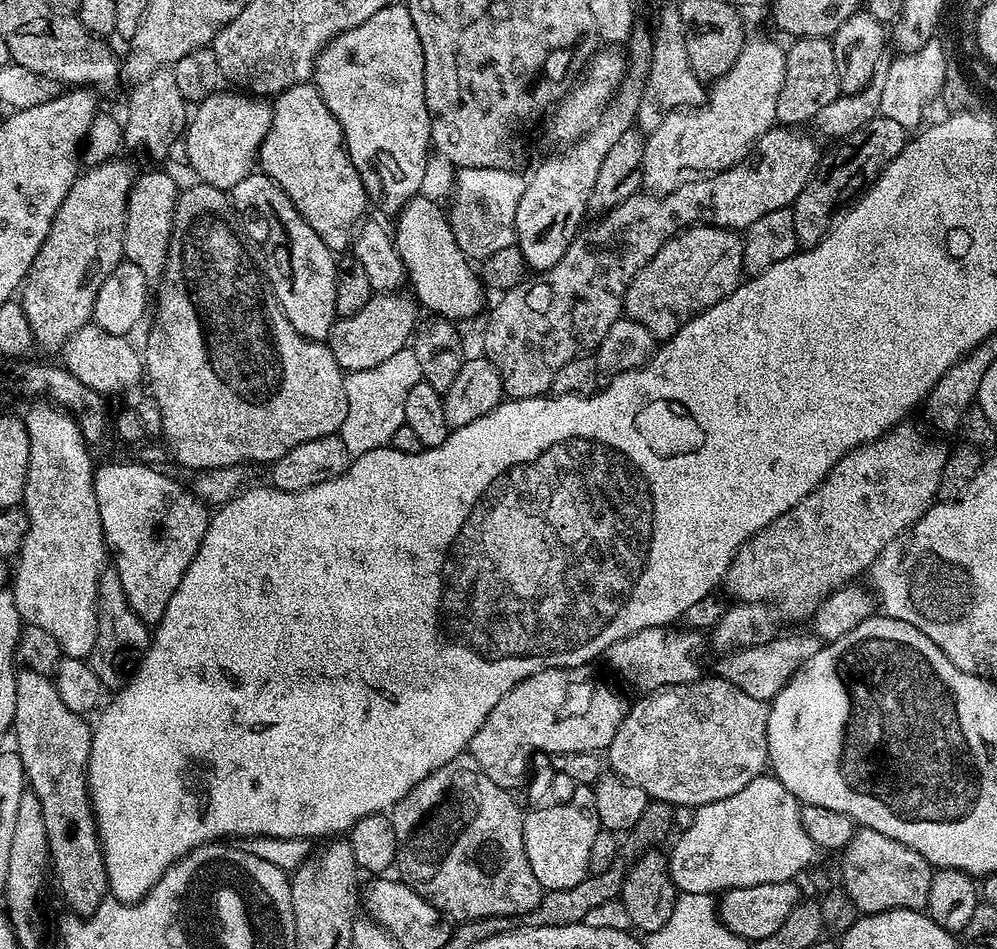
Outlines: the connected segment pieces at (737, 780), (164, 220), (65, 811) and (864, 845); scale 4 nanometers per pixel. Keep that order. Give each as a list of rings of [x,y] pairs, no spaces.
[[[713,674],[709,680],[697,678],[688,684],[666,684],[662,688],[656,689],[654,692],[641,695],[640,701],[636,705],[629,707],[622,718],[622,726],[618,726],[618,734],[614,734],[614,738],[608,743],[606,749],[606,764],[608,764],[615,775],[628,780],[634,786],[642,786],[642,790],[646,790],[649,798],[654,800],[665,800],[667,803],[675,805],[688,805],[693,809],[697,809],[701,804],[709,804],[710,802],[718,802],[722,798],[730,798],[730,794],[738,794],[738,790],[742,790],[742,786],[746,786],[754,778],[758,778],[769,767],[768,762],[768,710],[769,705],[758,698],[750,698],[750,694],[746,694],[738,686],[734,686],[729,680],[725,680],[719,674]]]
[[[141,171],[128,192],[124,223],[124,260],[136,264],[139,270],[144,272],[148,282],[159,281],[160,275],[164,273],[174,226],[177,195],[176,180],[168,172]]]
[[[21,667],[16,674],[16,705],[14,706],[14,718],[12,719],[12,732],[14,740],[16,736],[16,744],[14,751],[22,758],[22,766],[24,767],[24,779],[27,787],[35,792],[38,801],[42,804],[43,821],[46,822],[46,838],[48,839],[48,854],[50,857],[51,867],[56,867],[56,880],[60,883],[60,892],[64,895],[64,900],[68,903],[67,911],[74,916],[92,916],[94,910],[98,910],[98,906],[102,906],[102,902],[109,895],[108,875],[106,874],[106,866],[104,865],[104,852],[100,849],[100,833],[96,830],[96,815],[92,813],[92,800],[88,797],[88,759],[90,758],[90,750],[92,749],[92,733],[93,729],[89,721],[83,716],[74,714],[74,710],[69,710],[62,703],[62,698],[58,698],[58,690],[55,683],[49,677],[38,674],[34,670]]]
[[[857,827],[854,838],[843,849],[844,861],[840,876],[844,893],[852,899],[857,913],[885,912],[895,908],[909,908],[915,912],[927,909],[930,898],[930,878],[934,871],[931,864],[910,846],[878,834],[878,830]]]

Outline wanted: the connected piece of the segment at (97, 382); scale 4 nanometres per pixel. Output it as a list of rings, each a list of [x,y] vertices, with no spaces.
[[[89,322],[82,326],[62,345],[64,352],[63,367],[68,369],[82,386],[101,394],[108,392],[128,392],[136,388],[145,379],[144,358],[139,347],[130,342],[127,335],[115,336],[107,333],[96,323]]]

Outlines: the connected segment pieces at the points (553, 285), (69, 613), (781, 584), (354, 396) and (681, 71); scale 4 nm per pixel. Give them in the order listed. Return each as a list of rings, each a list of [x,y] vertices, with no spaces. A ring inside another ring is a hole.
[[[774,126],[766,134],[762,134],[762,138],[756,141],[752,151],[743,160],[738,161],[734,166],[730,166],[726,170],[704,174],[699,178],[685,179],[674,191],[664,195],[653,195],[644,190],[637,192],[635,196],[626,198],[626,202],[622,202],[618,206],[614,206],[610,211],[603,213],[597,219],[600,220],[597,224],[590,225],[591,223],[589,223],[587,227],[577,232],[576,238],[570,242],[570,246],[566,250],[566,254],[562,254],[562,258],[553,268],[533,275],[531,277],[533,280],[531,278],[523,279],[520,284],[503,293],[499,297],[500,301],[493,306],[492,313],[490,313],[491,308],[487,313],[487,316],[489,316],[488,321],[484,324],[484,348],[482,348],[482,352],[498,370],[498,374],[502,378],[505,397],[509,400],[529,400],[535,396],[551,393],[554,374],[558,374],[558,370],[562,370],[562,366],[566,366],[566,362],[570,362],[575,356],[591,353],[600,345],[602,338],[606,338],[606,330],[610,330],[610,326],[614,326],[614,322],[621,319],[624,312],[624,295],[627,292],[627,287],[630,286],[631,280],[658,254],[658,250],[662,249],[664,243],[674,238],[684,229],[692,225],[708,225],[710,227],[733,230],[747,230],[751,224],[758,222],[758,218],[762,218],[762,214],[770,214],[770,210],[791,208],[796,203],[798,194],[802,194],[806,182],[810,182],[810,178],[816,173],[816,166],[822,159],[822,152],[816,149],[815,138],[810,133],[804,131],[808,130],[800,126]]]
[[[36,402],[33,404],[36,405],[29,410],[28,416],[25,415],[23,417],[24,425],[30,438],[30,462],[28,463],[28,477],[26,478],[24,498],[22,501],[24,513],[28,515],[28,529],[24,535],[24,541],[18,553],[18,559],[15,561],[15,563],[17,562],[16,566],[14,564],[14,579],[11,581],[10,590],[14,594],[14,602],[18,602],[18,614],[24,624],[33,624],[34,626],[38,626],[38,630],[46,630],[46,634],[52,635],[54,642],[58,642],[60,651],[64,656],[88,658],[91,657],[92,647],[98,634],[98,614],[96,613],[98,580],[100,573],[106,567],[104,527],[102,526],[102,518],[98,514],[98,498],[94,498],[94,486],[92,485],[94,463],[92,464],[92,456],[88,453],[90,451],[90,445],[85,440],[84,435],[80,433],[80,425],[77,424],[75,416],[51,402]]]
[[[905,422],[891,428],[885,436],[879,436],[877,440],[871,440],[869,444],[858,446],[854,450],[850,450],[838,463],[832,467],[830,474],[821,482],[818,487],[810,494],[806,494],[806,498],[802,498],[802,502],[798,502],[798,506],[794,506],[794,510],[786,510],[786,514],[782,514],[774,522],[770,522],[770,526],[766,526],[762,530],[758,530],[758,534],[754,534],[746,543],[738,550],[738,554],[734,554],[732,565],[728,568],[728,572],[724,575],[722,581],[723,587],[728,587],[728,592],[736,602],[746,604],[754,604],[762,602],[763,604],[775,604],[780,610],[781,617],[792,620],[807,621],[818,610],[818,606],[831,592],[838,588],[845,587],[855,576],[863,577],[871,568],[873,562],[878,558],[878,554],[882,554],[882,550],[886,550],[886,546],[890,546],[890,542],[894,542],[900,535],[904,533],[914,522],[918,522],[918,518],[922,518],[922,514],[926,514],[926,510],[932,507],[937,499],[936,491],[938,490],[938,482],[942,478],[942,466],[946,466],[946,458],[949,449],[943,448],[936,440],[927,440],[918,429],[912,425],[912,422]]]
[[[413,347],[403,348],[391,358],[386,358],[384,363],[380,363],[370,370],[349,372],[344,377],[347,396],[346,419],[340,427],[338,433],[343,445],[351,457],[361,456],[369,453],[370,450],[387,447],[394,436],[394,431],[398,430],[405,423],[406,397],[414,386],[420,384],[423,377],[420,370],[419,361]]]
[[[675,3],[668,4],[650,24],[652,30],[652,57],[648,63],[648,81],[638,106],[636,124],[647,134],[658,130],[672,112],[700,107],[706,99],[706,88],[690,66],[690,54],[686,54],[686,30]]]

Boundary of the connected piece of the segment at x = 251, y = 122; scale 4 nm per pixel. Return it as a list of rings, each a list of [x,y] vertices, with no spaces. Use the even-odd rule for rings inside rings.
[[[218,90],[210,98],[199,101],[185,129],[184,143],[195,177],[203,184],[228,192],[253,171],[260,144],[269,132],[272,106],[265,97],[238,90],[224,91]]]

